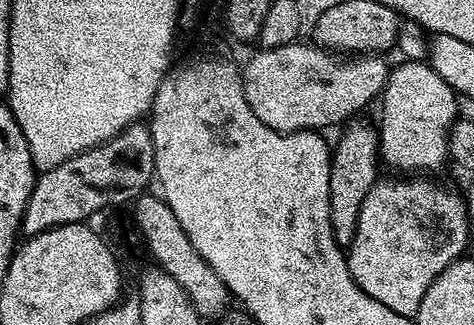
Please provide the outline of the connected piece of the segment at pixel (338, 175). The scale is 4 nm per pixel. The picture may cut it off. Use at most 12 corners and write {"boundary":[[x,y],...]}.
{"boundary":[[343,127],[331,151],[330,228],[351,246],[382,174],[377,127]]}

